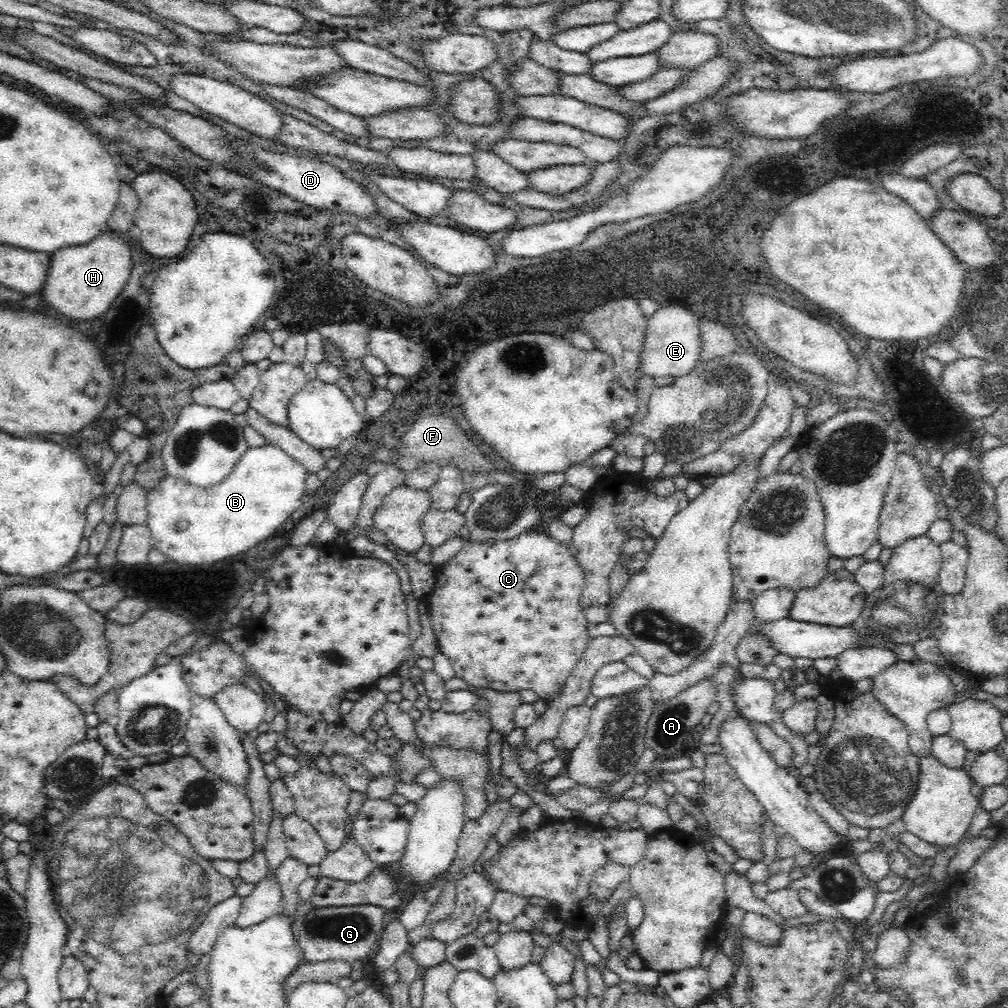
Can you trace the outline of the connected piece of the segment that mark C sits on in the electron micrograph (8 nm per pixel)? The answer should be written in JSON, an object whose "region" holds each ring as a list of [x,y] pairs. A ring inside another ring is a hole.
{"region":[[[534,532],[520,534],[511,540],[492,541],[486,540],[482,543],[469,541],[448,563],[440,566],[436,572],[436,586],[434,590],[426,596],[425,601],[432,621],[432,631],[436,637],[437,651],[442,653],[454,667],[458,678],[475,687],[490,688],[498,692],[508,692],[510,690],[534,690],[537,697],[550,702],[552,698],[558,696],[564,682],[570,677],[571,671],[584,655],[589,636],[586,631],[588,623],[584,612],[579,604],[581,593],[584,591],[585,581],[583,569],[579,562],[575,560],[570,549],[556,540],[553,540],[546,533],[536,534]]]}

